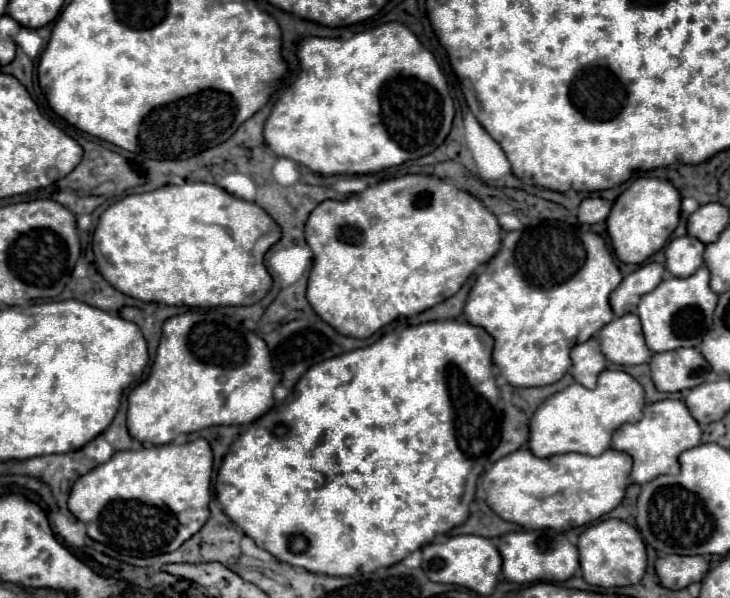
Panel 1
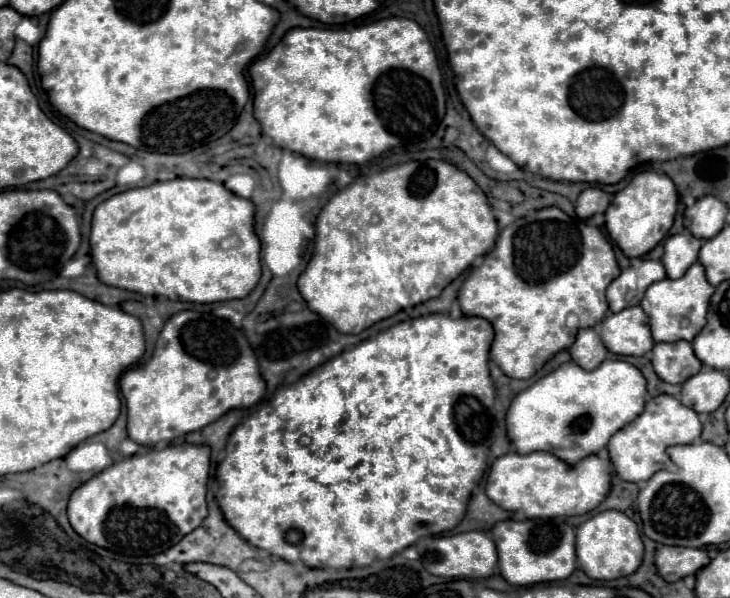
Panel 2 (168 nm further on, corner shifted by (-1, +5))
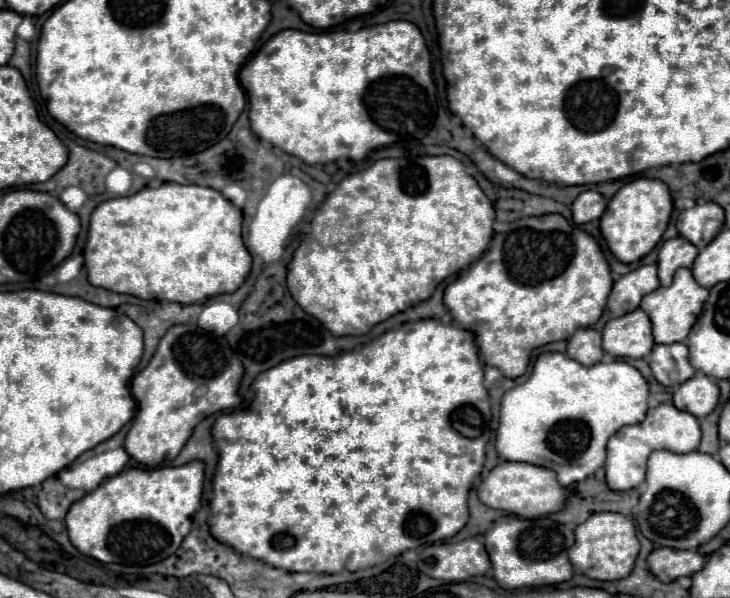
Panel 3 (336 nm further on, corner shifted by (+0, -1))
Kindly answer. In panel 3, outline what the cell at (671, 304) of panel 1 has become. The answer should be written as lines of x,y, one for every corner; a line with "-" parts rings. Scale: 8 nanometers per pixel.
678,269
674,273
674,283
670,287
658,287
656,291
642,297
640,309
646,311
646,315
652,321
652,335
656,343
678,343
684,341
690,333
690,327
698,319
704,301
708,299
708,289
698,285
692,277
690,269

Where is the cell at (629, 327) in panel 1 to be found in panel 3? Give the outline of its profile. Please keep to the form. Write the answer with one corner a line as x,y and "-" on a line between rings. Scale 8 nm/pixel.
642,309
610,319
602,331
602,349
614,357
646,357
654,347
652,325

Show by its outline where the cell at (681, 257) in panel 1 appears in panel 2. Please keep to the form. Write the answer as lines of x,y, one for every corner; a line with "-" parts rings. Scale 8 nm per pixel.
687,229
671,235
665,241
665,255
663,255
663,265
667,271
667,277
683,277
683,273
697,261
697,253
701,249
701,239
693,237

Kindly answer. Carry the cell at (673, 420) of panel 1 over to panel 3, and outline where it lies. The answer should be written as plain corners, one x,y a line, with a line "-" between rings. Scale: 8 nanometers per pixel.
662,403
648,409
648,415
642,423
622,427
608,441
608,459
606,459
606,485
612,491
628,491
638,487
646,477
648,455
656,449
668,449
674,453
690,453
700,445
700,425
698,419
686,411
678,411
672,403

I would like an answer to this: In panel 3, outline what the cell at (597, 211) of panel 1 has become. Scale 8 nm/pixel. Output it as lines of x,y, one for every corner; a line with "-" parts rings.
582,191
572,203
572,219
576,225
600,219
606,209
606,199
598,191

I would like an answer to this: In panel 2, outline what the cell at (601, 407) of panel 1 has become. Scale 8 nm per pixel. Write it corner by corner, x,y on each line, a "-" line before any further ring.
609,359
593,371
565,363
513,399
507,411
507,435
521,455
547,451
567,463
577,463
605,449
609,437
643,411
645,399
645,377
627,361

